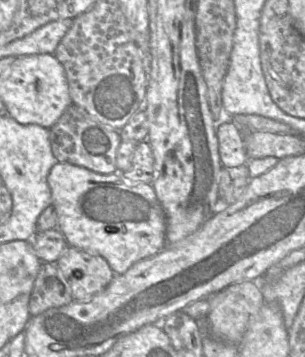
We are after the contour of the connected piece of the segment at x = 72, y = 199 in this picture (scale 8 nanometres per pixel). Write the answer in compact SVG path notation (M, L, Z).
M58 162L48 174L52 205L57 217L57 228L69 247L78 248L104 258L115 275L127 272L135 263L152 257L166 245L166 217L152 184L127 180L117 171L100 174L70 163Z

